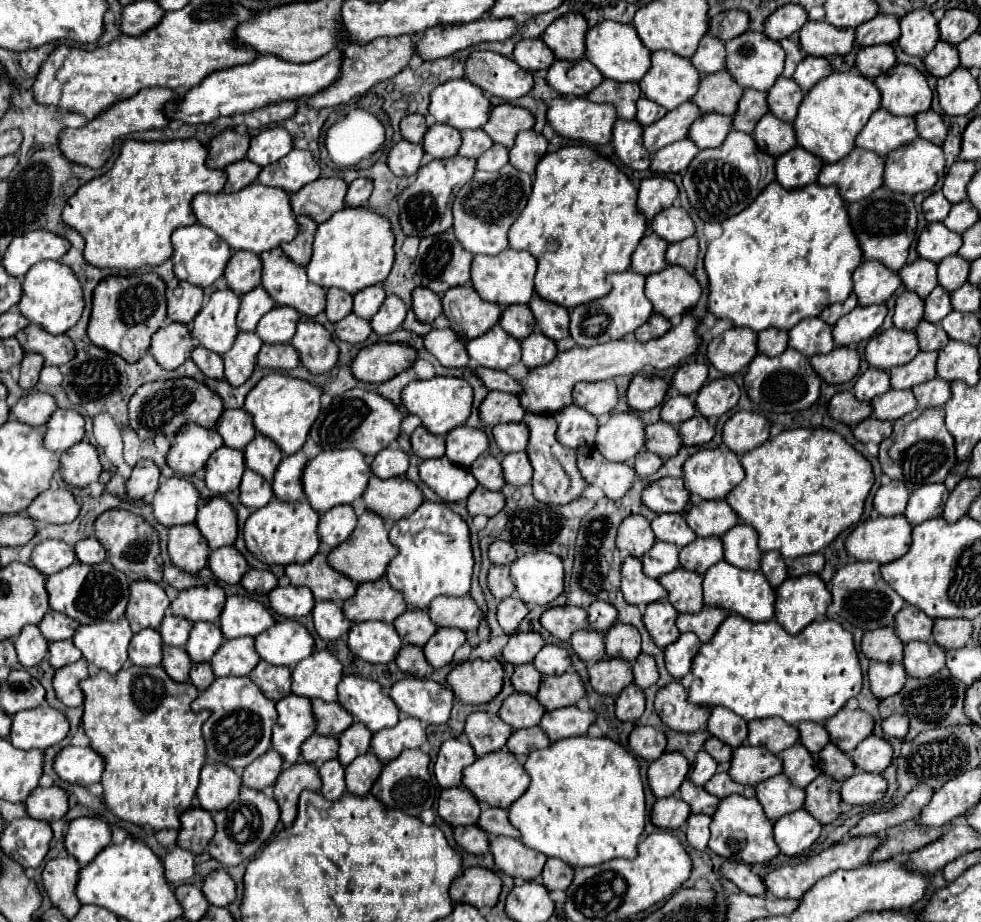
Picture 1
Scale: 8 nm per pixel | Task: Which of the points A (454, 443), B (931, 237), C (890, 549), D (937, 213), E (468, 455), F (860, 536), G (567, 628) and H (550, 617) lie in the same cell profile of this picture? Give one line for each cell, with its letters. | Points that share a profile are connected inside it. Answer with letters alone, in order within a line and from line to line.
A E
B
C F
D
G H

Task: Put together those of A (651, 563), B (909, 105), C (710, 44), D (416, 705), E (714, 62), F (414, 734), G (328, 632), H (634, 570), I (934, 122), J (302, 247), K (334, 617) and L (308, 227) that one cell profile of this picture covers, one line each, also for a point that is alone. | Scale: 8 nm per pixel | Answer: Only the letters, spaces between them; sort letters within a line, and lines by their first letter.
A
B
C E
D
F
G K
H
I
J L

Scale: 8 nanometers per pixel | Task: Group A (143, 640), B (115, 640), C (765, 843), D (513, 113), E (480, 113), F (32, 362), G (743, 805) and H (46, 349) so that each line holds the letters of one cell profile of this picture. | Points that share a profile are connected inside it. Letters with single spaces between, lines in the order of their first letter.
A
B
C G
D
E
F
H

